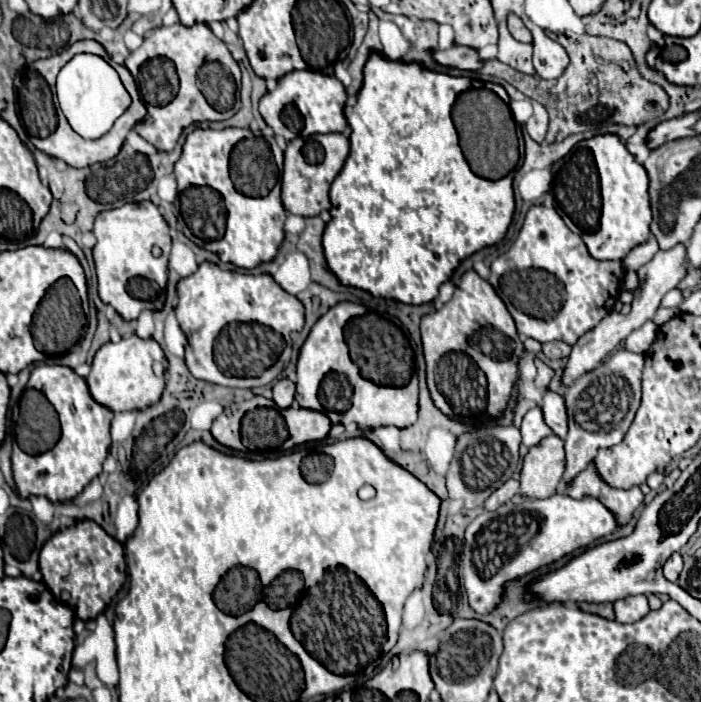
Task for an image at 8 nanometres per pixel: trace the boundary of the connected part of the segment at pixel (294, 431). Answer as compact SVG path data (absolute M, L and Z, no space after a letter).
M292 404L288 410L282 410L282 416L288 424L288 440L284 442L284 450L292 450L294 446L324 440L330 430L330 420L322 412L300 408Z

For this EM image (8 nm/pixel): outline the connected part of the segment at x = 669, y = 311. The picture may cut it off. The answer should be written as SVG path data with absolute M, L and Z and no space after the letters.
M660 307L654 316L654 323L660 327L662 324L666 323L673 317L680 314L680 310L678 308L664 308Z

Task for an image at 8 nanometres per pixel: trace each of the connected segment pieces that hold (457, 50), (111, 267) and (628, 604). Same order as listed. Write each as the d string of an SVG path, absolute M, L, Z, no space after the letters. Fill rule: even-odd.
M452 46L448 50L436 50L432 52L432 58L440 66L458 68L458 70L478 70L482 66L478 52L466 46Z
M140 202L140 204L124 204L122 208L114 208L114 210L108 210L108 212L100 212L98 216L96 216L96 222L94 222L94 236L96 236L96 246L94 246L94 264L96 264L96 274L98 274L98 294L100 294L100 298L102 298L102 302L106 302L106 304L110 304L124 320L136 320L138 316L140 316L140 312L142 310L152 310L152 311L160 311L163 308L163 303L165 299L165 291L162 289L161 293L154 299L154 288L150 288L150 284L146 284L146 280L154 280L160 288L166 288L166 282L168 282L168 254L170 254L170 228L168 228L168 224L164 222L164 218L162 218L162 214L158 212L158 208L152 204L152 202ZM136 276L140 276L140 278L146 278L146 280L142 280L142 282L136 282L136 284L140 284L140 288L134 292L134 296L138 296L138 300L136 298L132 298L128 292L126 292L126 286L128 286L128 280L130 278L136 278Z
M640 594L640 596L628 596L624 600L616 600L614 612L616 612L616 620L622 624L638 622L642 616L646 616L650 612L648 598Z

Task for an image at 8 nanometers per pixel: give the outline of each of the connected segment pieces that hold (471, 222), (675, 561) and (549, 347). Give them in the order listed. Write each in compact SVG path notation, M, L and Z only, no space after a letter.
M372 54L372 56L368 58L368 62L366 62L366 66L364 66L364 86L362 86L362 90L358 92L358 102L356 102L352 108L350 108L350 106L344 108L346 120L348 120L348 124L350 124L350 128L352 128L352 134L350 134L350 154L348 154L348 158L346 158L346 162L344 162L344 168L340 170L340 174L338 174L338 176L334 178L334 182L332 182L332 188L330 188L330 200L332 200L332 210L330 210L330 214L332 214L332 220L328 222L326 232L324 232L324 256L326 256L326 264L328 264L330 272L338 278L340 284L352 286L352 288L358 288L358 290L366 290L366 292L370 292L374 298L388 298L388 300L396 300L396 302L412 304L412 306L428 304L428 302L432 302L432 300L438 296L440 286L442 286L446 280L452 278L454 270L458 268L458 264L460 264L462 260L466 260L468 256L476 254L478 250L482 250L482 248L486 248L486 246L492 246L492 244L500 242L500 240L506 236L506 230L508 230L508 226L510 226L510 222L512 222L512 214L514 214L512 178L514 178L515 171L510 172L508 176L504 176L504 178L500 178L500 180L484 180L484 178L478 178L478 176L470 170L470 166L468 166L468 162L466 162L466 158L464 158L464 154L462 154L462 150L460 150L456 128L454 128L454 124L452 124L452 106L454 106L454 102L456 102L456 98L458 98L458 92L462 92L462 88L470 88L470 78L464 78L464 76L448 76L448 74L432 72L432 70L426 70L426 68L422 68L422 66L418 66L418 64L390 62L388 58L384 58L384 56L380 56L380 54Z
M674 552L670 558L668 558L668 562L664 564L664 576L670 580L670 582L676 582L678 580L678 576L680 576L680 572L682 572L682 556L680 556L680 552Z
M560 340L558 342L546 342L542 344L542 352L552 360L552 358L566 358L570 356L570 350L572 346L570 344L562 344Z

